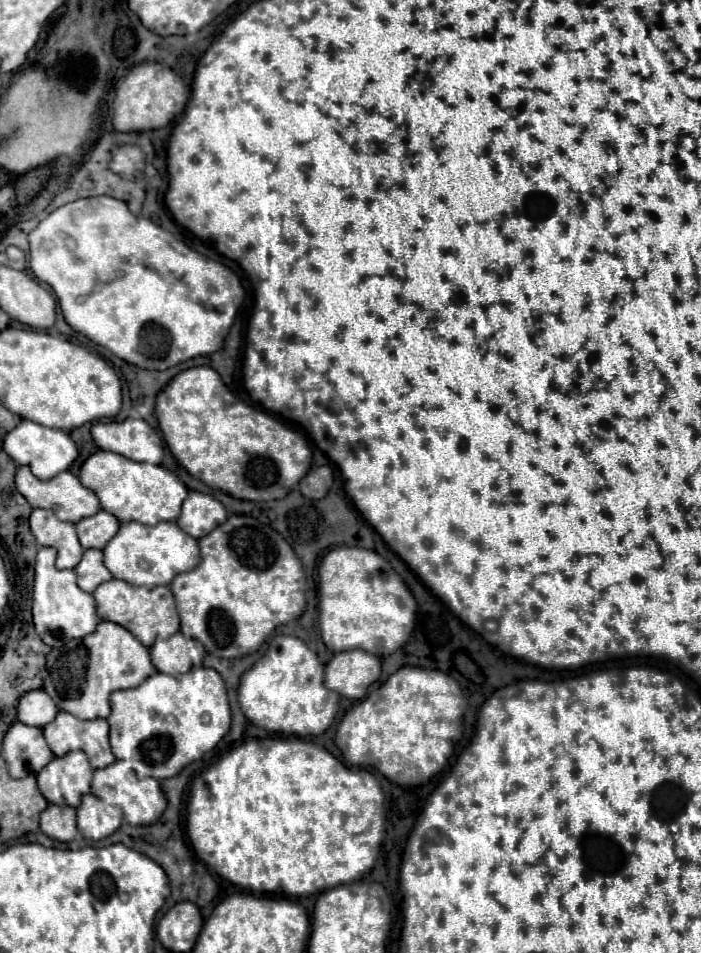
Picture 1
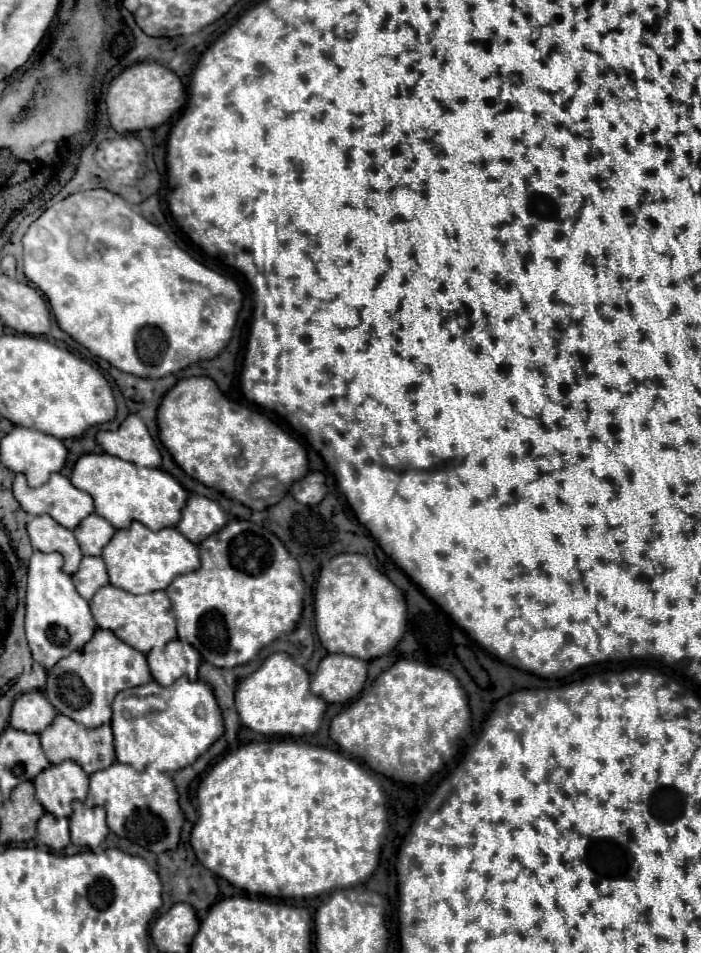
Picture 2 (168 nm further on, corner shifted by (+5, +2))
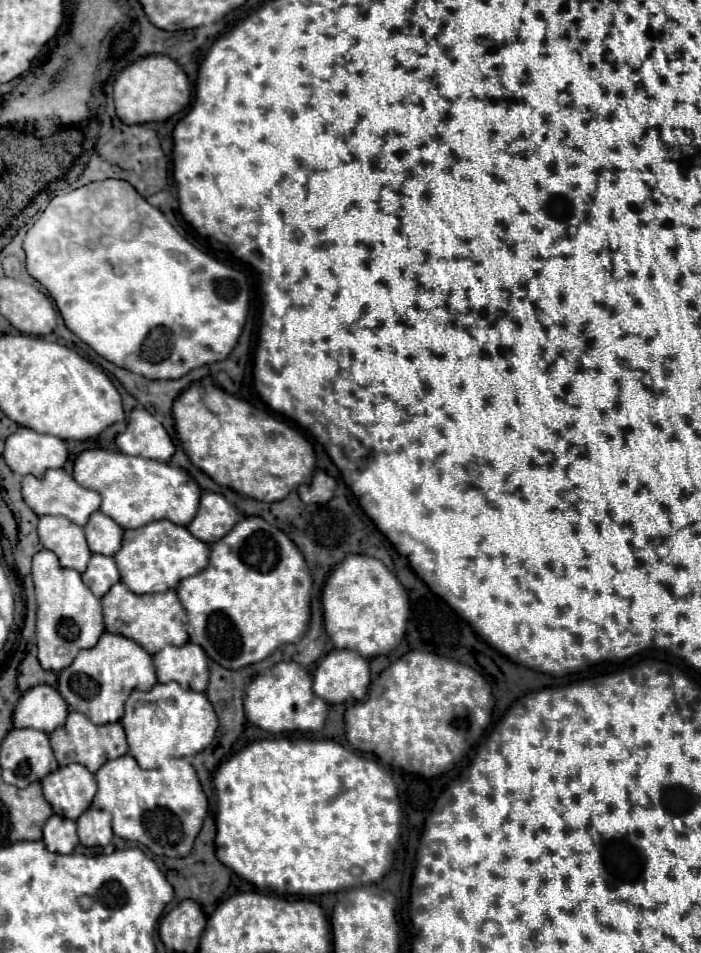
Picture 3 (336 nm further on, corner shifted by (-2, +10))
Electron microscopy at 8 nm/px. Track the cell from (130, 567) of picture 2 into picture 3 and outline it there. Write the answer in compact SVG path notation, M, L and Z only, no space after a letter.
M153 521L139 529L129 529L123 535L121 549L113 555L121 573L121 581L133 593L163 593L175 589L181 579L197 575L209 565L209 545L197 541L187 527L171 521Z

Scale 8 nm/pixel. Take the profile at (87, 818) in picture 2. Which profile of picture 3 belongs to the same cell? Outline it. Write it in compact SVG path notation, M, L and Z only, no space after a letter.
M89 807L77 819L77 835L85 847L105 847L115 835L113 833L113 815Z

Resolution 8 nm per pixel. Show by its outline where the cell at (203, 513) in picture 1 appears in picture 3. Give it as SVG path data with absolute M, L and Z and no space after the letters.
M203 493L201 505L195 519L187 525L193 537L203 543L213 543L225 537L229 529L239 521L239 513L235 507L219 493Z

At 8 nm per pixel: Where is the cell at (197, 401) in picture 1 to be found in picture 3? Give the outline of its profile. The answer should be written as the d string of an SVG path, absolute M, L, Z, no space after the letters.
M211 379L193 383L173 403L175 429L191 463L215 483L257 501L281 501L315 471L313 445L289 425L215 387Z

